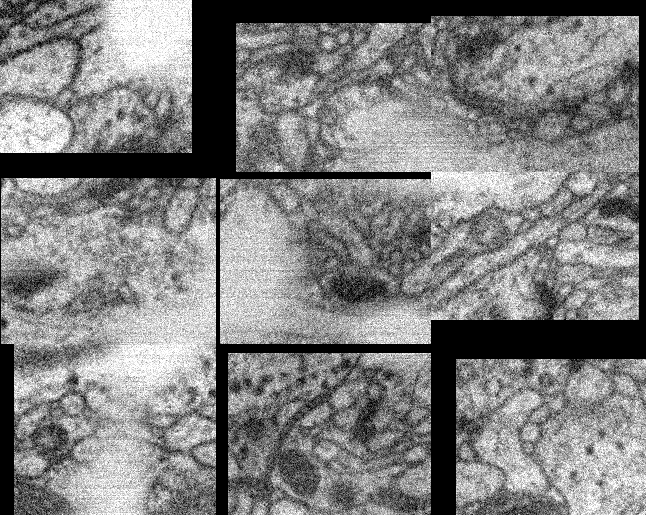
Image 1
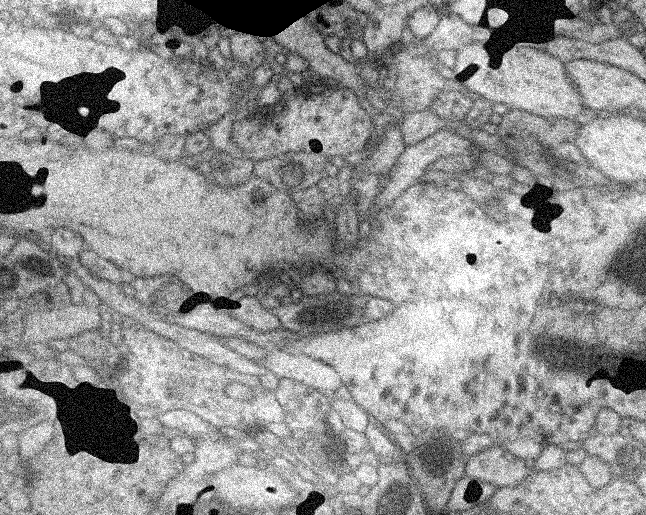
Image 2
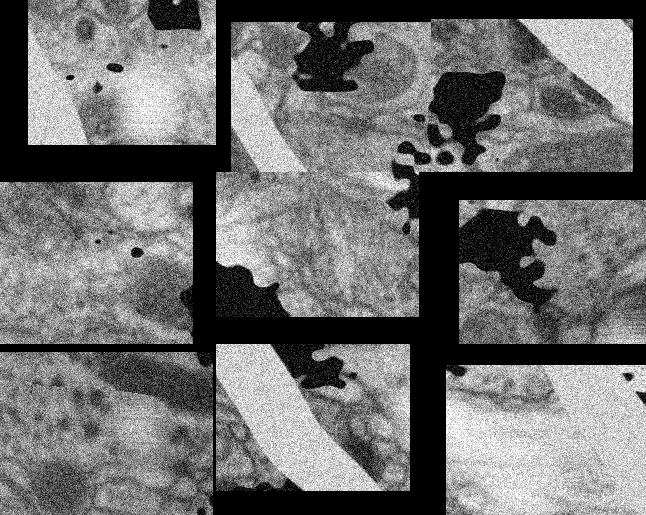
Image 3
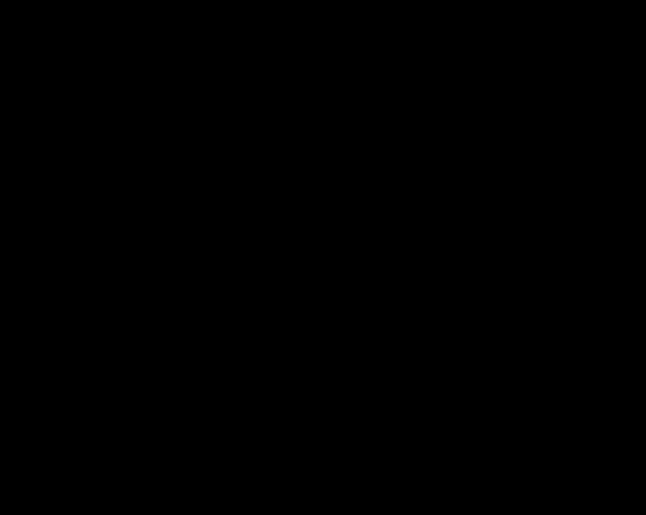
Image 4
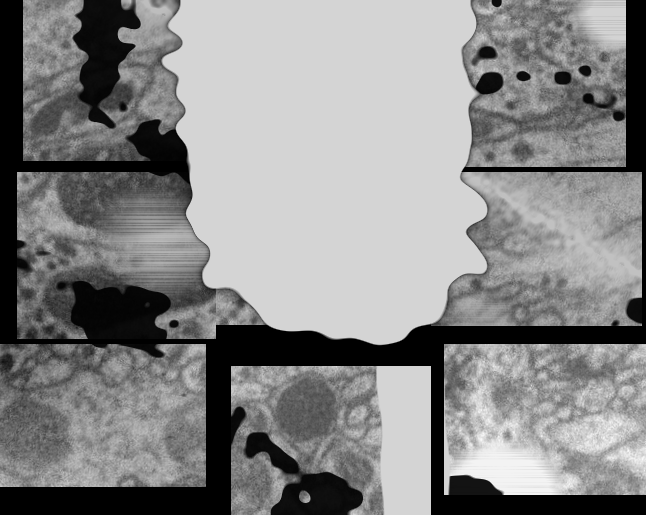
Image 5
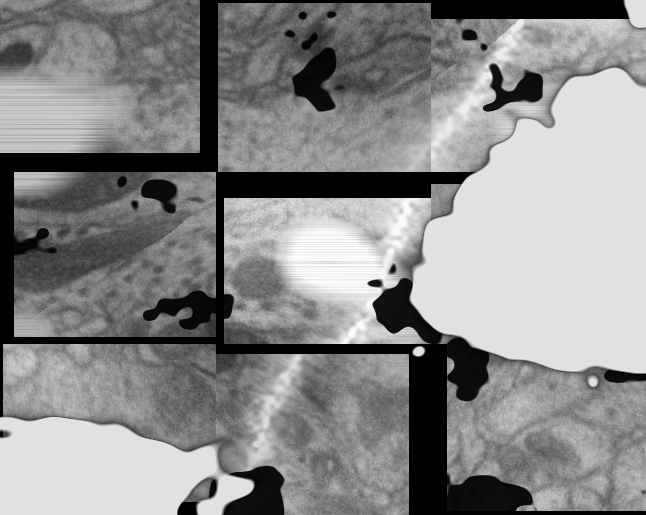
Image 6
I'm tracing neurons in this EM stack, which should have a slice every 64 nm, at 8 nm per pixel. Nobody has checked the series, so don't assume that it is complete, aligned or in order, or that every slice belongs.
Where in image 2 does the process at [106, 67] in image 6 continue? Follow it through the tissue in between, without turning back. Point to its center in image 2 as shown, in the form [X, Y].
[623, 149]

